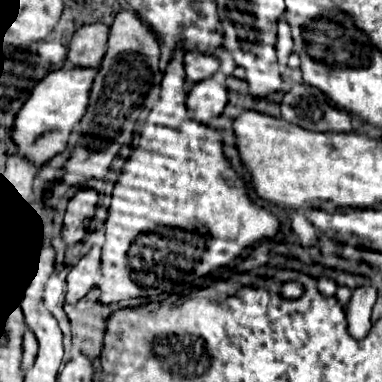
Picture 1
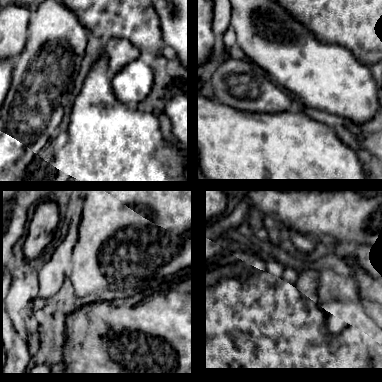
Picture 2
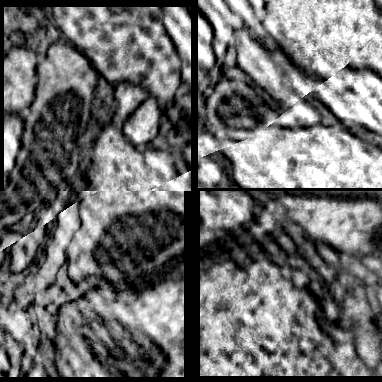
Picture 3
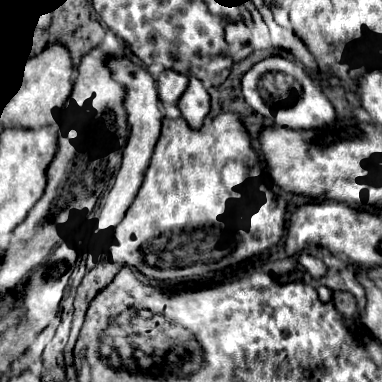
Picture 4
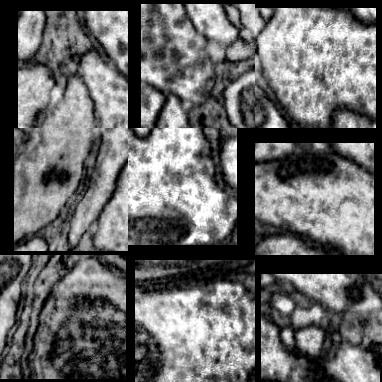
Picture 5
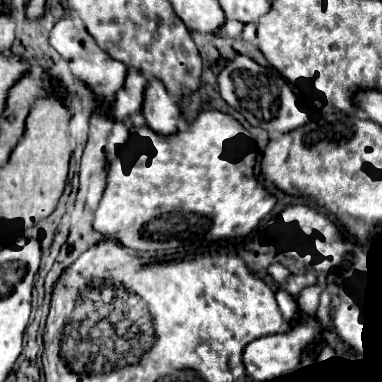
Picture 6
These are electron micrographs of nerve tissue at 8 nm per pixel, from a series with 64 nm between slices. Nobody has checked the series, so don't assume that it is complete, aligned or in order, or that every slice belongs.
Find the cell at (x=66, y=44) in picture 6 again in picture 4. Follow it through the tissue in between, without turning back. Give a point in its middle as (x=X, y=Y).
(x=141, y=94)

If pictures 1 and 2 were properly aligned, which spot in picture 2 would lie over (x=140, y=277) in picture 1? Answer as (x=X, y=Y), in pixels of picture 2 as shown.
(x=109, y=280)

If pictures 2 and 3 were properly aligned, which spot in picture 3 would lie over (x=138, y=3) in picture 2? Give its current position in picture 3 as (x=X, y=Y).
(x=153, y=42)

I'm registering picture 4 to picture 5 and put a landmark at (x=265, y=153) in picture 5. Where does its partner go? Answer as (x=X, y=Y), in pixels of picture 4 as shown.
(x=307, y=124)

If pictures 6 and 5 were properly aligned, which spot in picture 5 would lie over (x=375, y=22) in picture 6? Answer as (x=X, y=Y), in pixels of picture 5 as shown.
(x=367, y=52)

